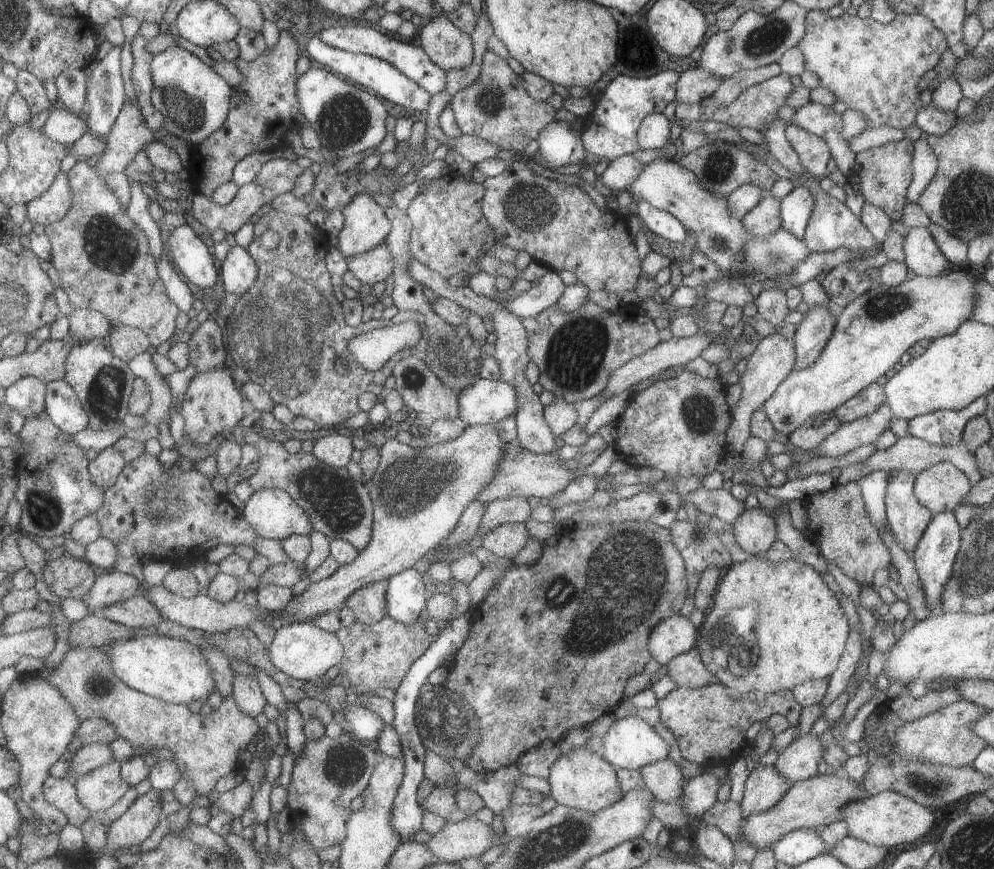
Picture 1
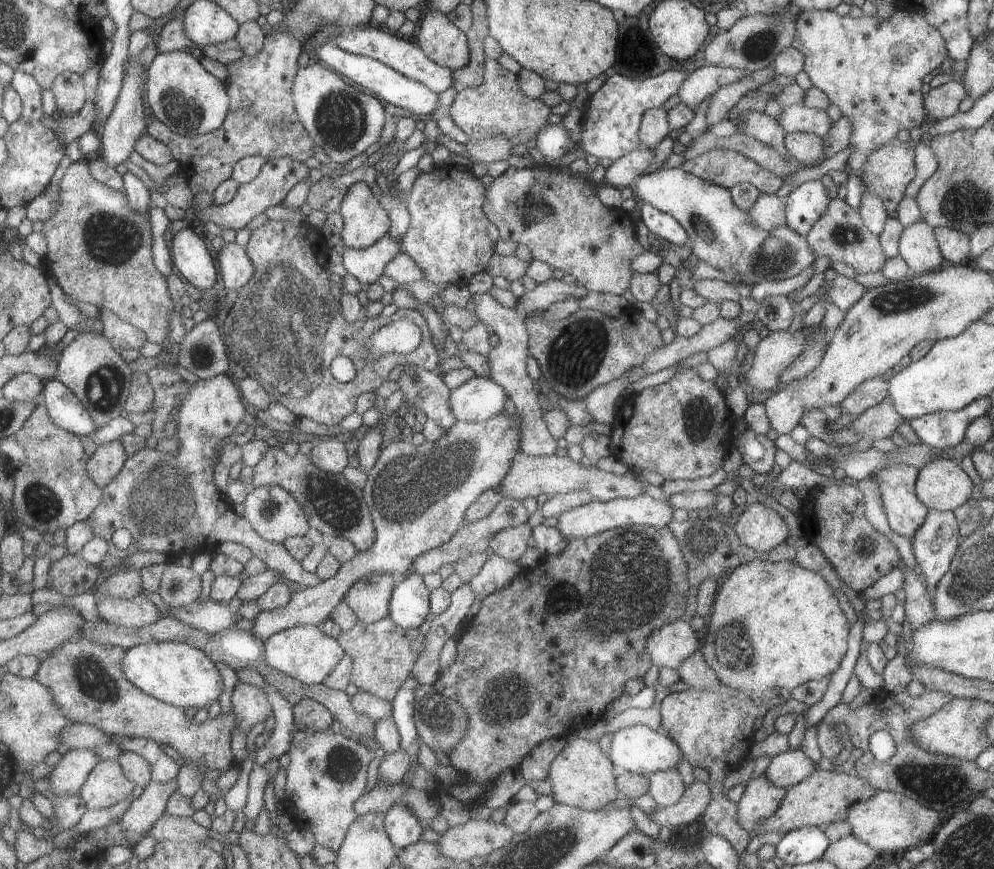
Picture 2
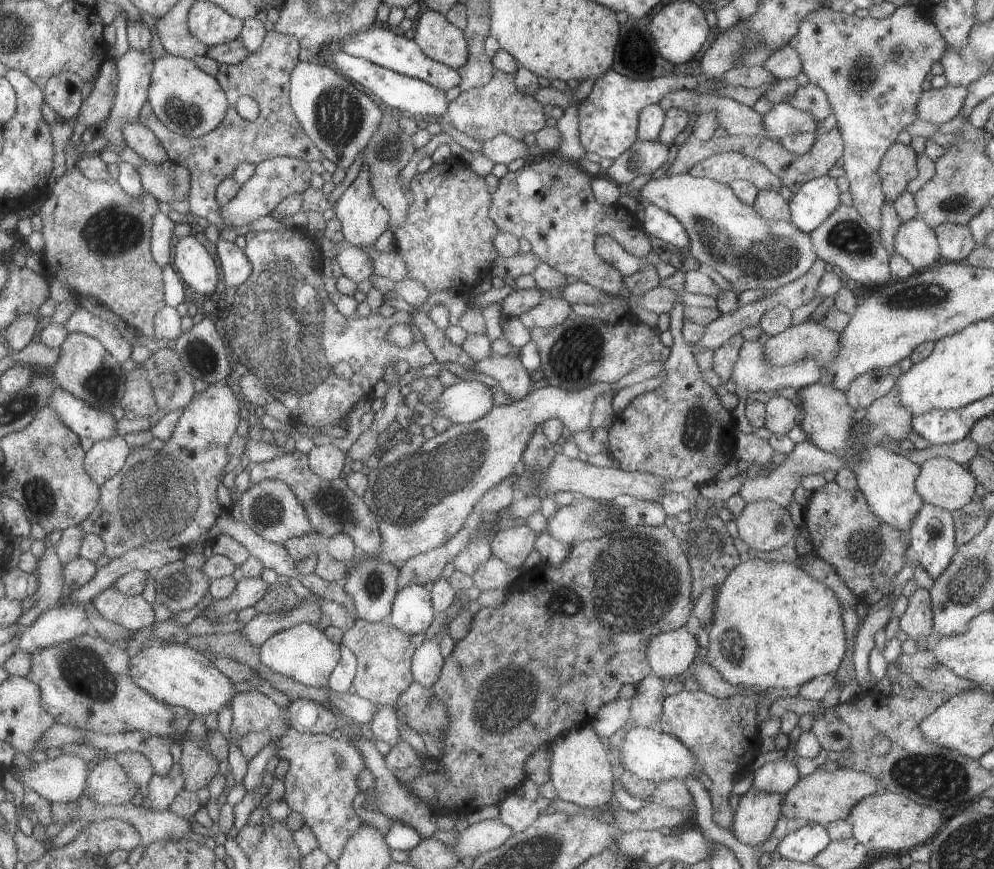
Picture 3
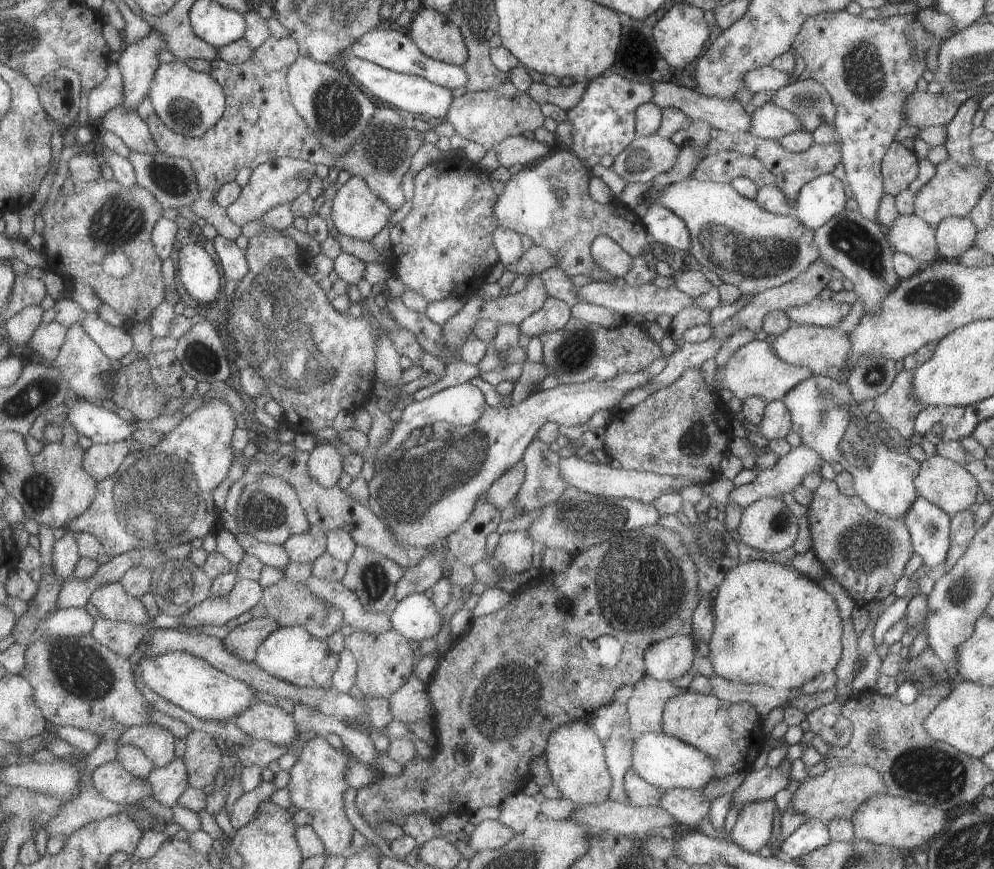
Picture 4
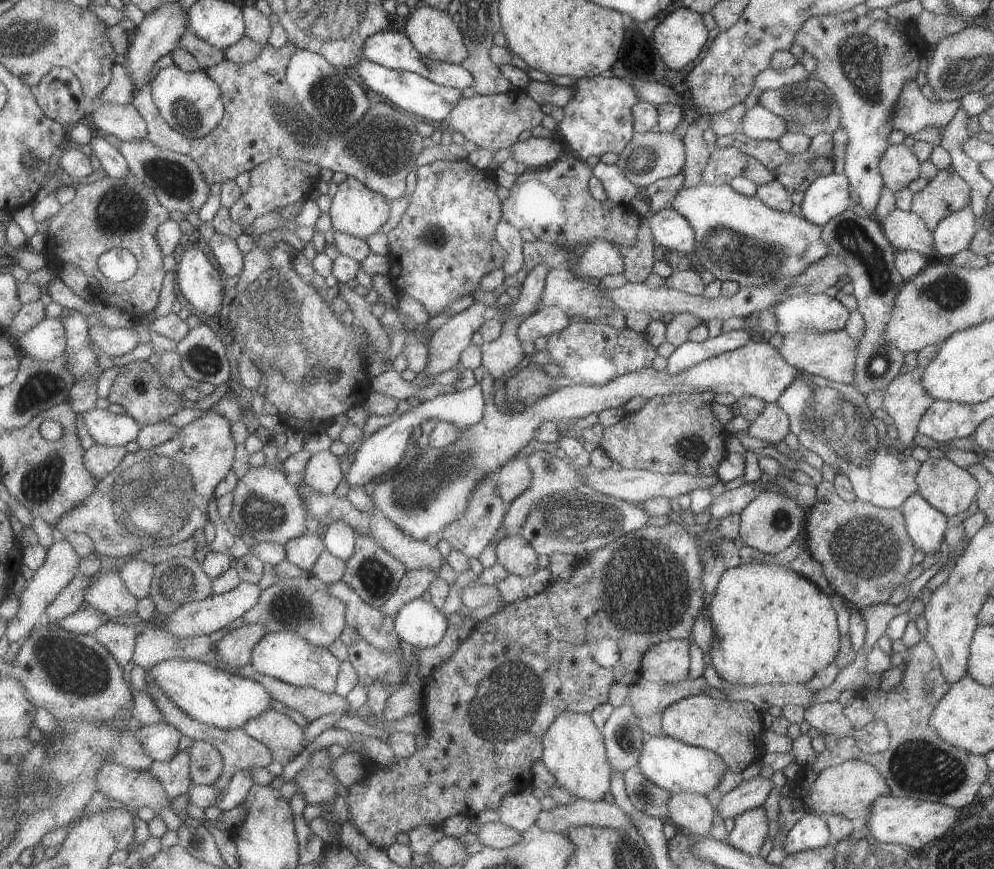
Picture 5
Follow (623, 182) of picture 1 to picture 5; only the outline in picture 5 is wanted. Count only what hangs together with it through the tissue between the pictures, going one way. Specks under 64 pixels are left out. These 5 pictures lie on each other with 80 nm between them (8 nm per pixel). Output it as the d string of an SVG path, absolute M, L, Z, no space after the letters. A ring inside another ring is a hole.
M655 130L634 133L631 141L618 154L616 162L621 174L642 192L649 184L679 174L685 163L685 148L682 138L673 132L658 133Z

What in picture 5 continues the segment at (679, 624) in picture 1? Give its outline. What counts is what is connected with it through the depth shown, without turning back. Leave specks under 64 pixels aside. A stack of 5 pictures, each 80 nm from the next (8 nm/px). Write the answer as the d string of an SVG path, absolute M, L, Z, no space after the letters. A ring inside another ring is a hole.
M672 639L649 646L641 658L640 678L666 684L684 680L689 672L687 639Z

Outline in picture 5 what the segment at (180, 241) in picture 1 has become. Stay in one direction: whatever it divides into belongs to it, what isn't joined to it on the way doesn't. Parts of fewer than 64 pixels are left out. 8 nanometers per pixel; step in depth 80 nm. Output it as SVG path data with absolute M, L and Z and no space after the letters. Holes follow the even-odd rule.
M194 248L185 250L178 268L178 285L195 313L210 317L223 308L223 278L205 252Z

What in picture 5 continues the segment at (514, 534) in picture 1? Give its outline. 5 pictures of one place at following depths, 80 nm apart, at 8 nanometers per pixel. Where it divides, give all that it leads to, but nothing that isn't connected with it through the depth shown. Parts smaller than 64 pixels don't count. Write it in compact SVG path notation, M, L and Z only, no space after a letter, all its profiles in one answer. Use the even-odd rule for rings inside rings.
M519 534L497 539L495 554L496 563L508 574L514 576L531 576L538 568L537 554L531 544Z

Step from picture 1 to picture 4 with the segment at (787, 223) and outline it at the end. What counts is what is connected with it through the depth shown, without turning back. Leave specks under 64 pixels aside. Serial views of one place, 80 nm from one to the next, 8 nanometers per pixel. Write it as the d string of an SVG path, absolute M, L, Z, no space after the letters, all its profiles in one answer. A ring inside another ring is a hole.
M831 173L820 174L806 182L795 200L795 218L813 231L823 226L832 216L845 209L844 185L844 181Z

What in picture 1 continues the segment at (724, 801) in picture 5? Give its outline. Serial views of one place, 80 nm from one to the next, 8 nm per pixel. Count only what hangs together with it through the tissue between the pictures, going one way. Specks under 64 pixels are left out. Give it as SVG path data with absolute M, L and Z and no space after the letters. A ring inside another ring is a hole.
M809 733L793 739L777 756L772 767L790 783L811 778L817 774L817 764L823 749L818 737Z

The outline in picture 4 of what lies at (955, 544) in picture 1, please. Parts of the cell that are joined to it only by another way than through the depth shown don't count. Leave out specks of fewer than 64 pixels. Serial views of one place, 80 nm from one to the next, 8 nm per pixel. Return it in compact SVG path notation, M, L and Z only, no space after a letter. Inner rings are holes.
M919 495L909 505L902 520L910 534L912 549L928 568L937 568L949 548L950 516Z

